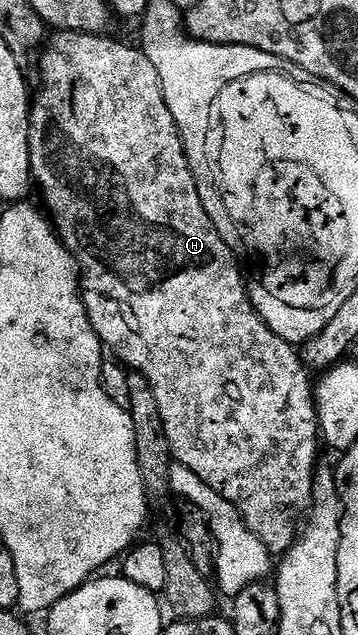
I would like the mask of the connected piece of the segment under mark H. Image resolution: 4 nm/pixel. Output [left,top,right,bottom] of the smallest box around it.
[26,31,318,555]

